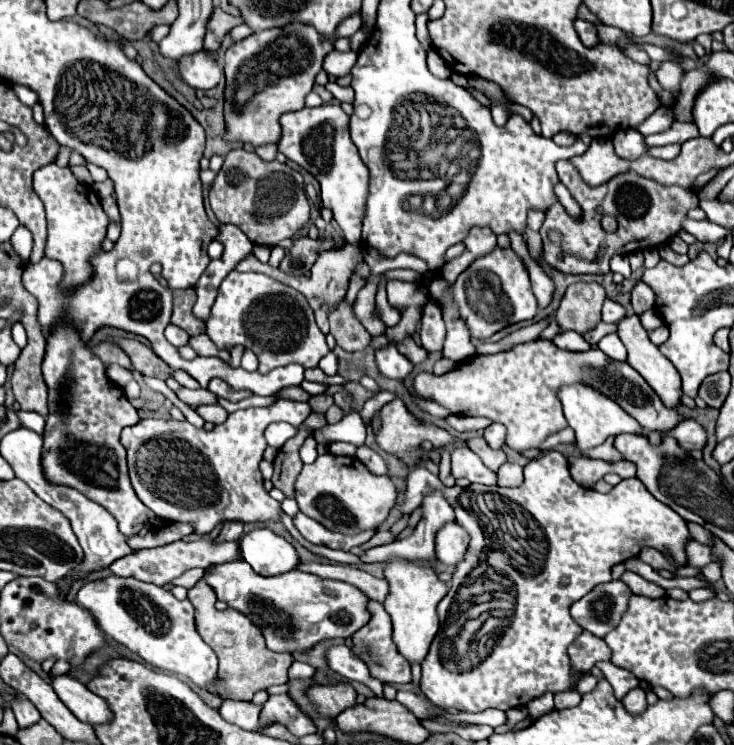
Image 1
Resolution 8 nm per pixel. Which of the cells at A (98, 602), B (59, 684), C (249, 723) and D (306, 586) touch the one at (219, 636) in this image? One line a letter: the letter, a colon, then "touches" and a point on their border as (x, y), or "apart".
A: touches (204, 641)
B: apart
C: touches (237, 701)
D: touches (261, 631)

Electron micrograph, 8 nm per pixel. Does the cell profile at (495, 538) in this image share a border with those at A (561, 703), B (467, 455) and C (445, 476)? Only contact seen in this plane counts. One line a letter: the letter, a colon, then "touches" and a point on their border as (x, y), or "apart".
A: touches (566, 689)
B: touches (482, 484)
C: touches (444, 484)

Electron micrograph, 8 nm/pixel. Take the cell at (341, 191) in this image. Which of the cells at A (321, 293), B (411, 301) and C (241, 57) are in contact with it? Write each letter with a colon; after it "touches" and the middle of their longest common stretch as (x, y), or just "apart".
A: touches (352, 244)
B: apart
C: touches (280, 126)

